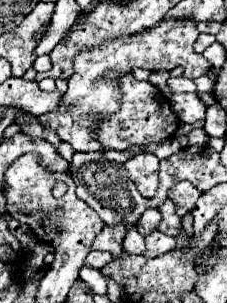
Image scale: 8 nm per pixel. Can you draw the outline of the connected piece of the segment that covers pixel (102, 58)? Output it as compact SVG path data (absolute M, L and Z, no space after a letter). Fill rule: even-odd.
M171 19L171 21L157 23L155 27L151 27L149 31L143 31L139 35L131 35L129 39L109 41L93 51L77 53L75 73L69 79L69 89L63 95L63 103L55 111L39 115L37 117L39 123L43 127L53 129L61 137L61 141L67 141L75 151L101 151L103 147L93 135L97 133L103 119L107 119L107 115L111 117L113 113L119 111L121 91L117 89L117 79L131 73L133 67L144 67L146 70L156 72L171 71L177 65L181 65L185 69L187 79L197 79L197 77L205 75L211 69L211 65L207 63L207 59L203 55L199 55L193 49L195 41L197 41L195 21ZM85 111L97 111L99 117L91 119L91 115L87 115Z

